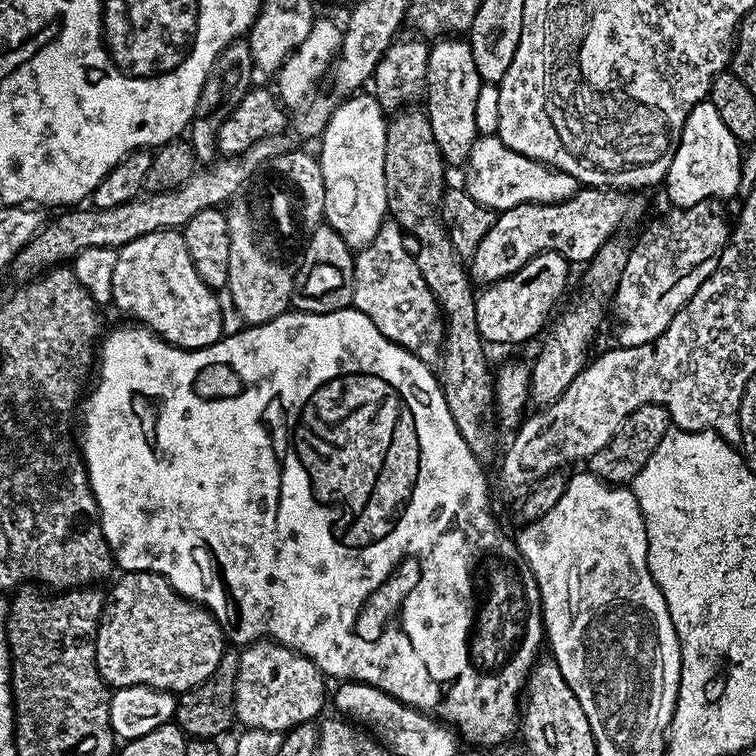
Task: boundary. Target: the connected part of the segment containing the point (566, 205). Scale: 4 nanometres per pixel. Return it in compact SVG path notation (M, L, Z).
M581 187L570 198L566 198L561 204L519 204L510 210L497 215L494 226L490 226L490 234L482 238L478 250L470 257L470 276L477 285L487 286L504 280L507 276L514 275L533 256L543 252L556 252L565 256L570 262L587 262L594 258L594 254L621 231L620 228L627 220L636 220L644 212L644 200L639 191L621 190L619 188L594 188Z

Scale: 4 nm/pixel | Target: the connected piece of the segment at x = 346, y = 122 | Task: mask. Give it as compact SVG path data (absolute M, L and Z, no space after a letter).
M352 94L333 112L319 141L318 159L325 179L325 212L327 227L342 237L348 247L359 250L380 233L388 216L384 151L388 126L386 113L375 95Z

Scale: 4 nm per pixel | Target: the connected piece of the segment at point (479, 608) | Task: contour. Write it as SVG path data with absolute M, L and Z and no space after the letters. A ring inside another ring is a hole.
M351 306L342 310L334 310L326 314L310 314L289 310L282 313L265 324L245 326L238 334L233 336L221 336L218 342L214 342L205 348L178 348L174 344L167 344L161 340L155 332L135 323L125 323L125 328L116 328L108 337L103 337L98 348L98 364L100 360L100 377L96 380L96 389L88 396L88 409L84 412L84 448L82 447L82 459L85 468L88 469L88 481L92 487L94 498L98 502L100 511L100 525L102 534L112 551L112 559L117 565L121 564L124 572L156 572L164 576L170 582L170 586L186 599L199 602L213 616L220 629L229 641L236 646L247 646L258 640L274 640L278 644L285 644L296 652L301 652L306 658L313 660L324 673L325 677L336 682L355 682L357 684L369 684L394 699L401 700L411 708L417 708L420 712L426 712L436 717L437 720L451 726L461 737L465 736L472 746L500 746L512 736L518 728L518 704L516 699L521 699L528 682L528 675L533 669L534 661L541 655L540 644L545 643L544 613L540 610L540 591L538 582L532 577L532 573L526 570L524 556L521 554L517 541L512 540L496 525L496 516L488 505L488 480L484 477L485 465L474 458L470 452L470 446L458 434L458 426L454 426L454 418L450 414L450 406L446 406L446 398L440 389L440 381L437 373L430 369L429 361L419 360L413 352L407 352L402 346L390 342L370 322L366 314L362 314L357 308Z

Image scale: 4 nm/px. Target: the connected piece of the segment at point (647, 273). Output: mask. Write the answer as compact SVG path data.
M703 200L689 208L673 207L672 212L658 217L640 237L635 237L614 297L614 312L616 308L620 319L619 347L642 346L658 339L674 314L714 274L730 235L730 220L724 217L724 208L715 200Z

